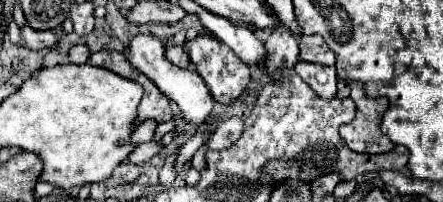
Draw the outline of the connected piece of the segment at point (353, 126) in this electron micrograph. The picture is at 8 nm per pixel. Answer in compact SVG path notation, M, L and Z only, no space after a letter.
M350 81L350 99L356 103L356 117L340 125L340 135L346 145L356 153L388 153L394 143L380 131L382 115L388 99L370 99L360 81Z

